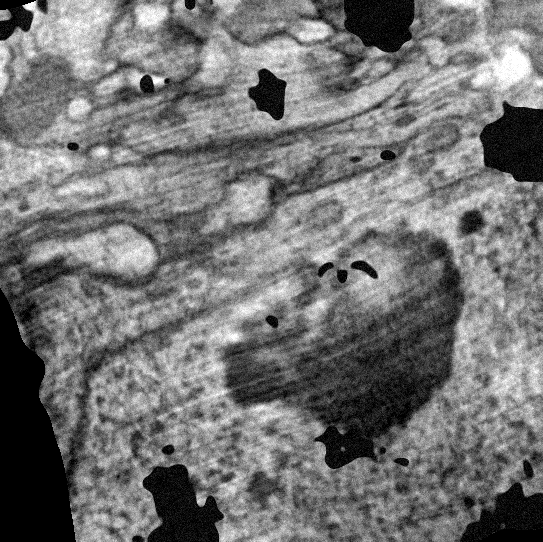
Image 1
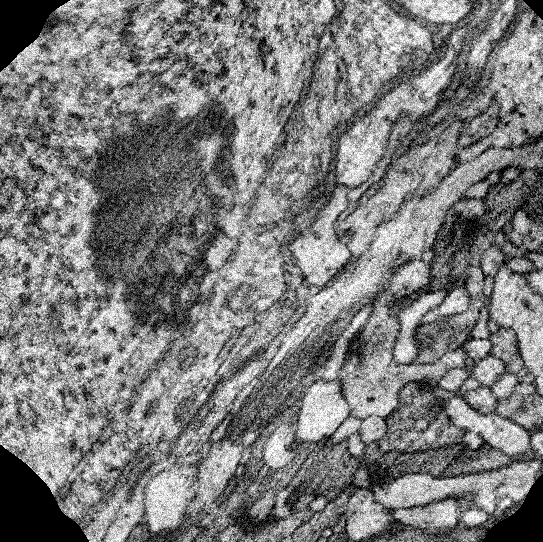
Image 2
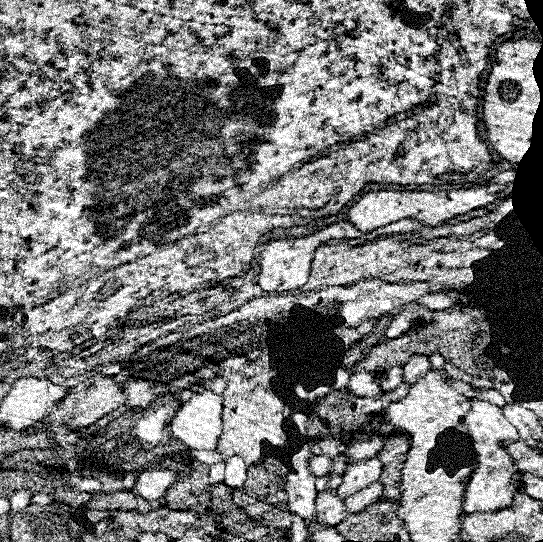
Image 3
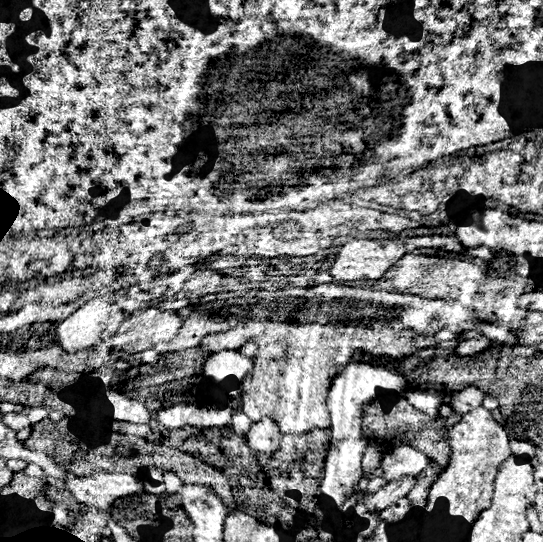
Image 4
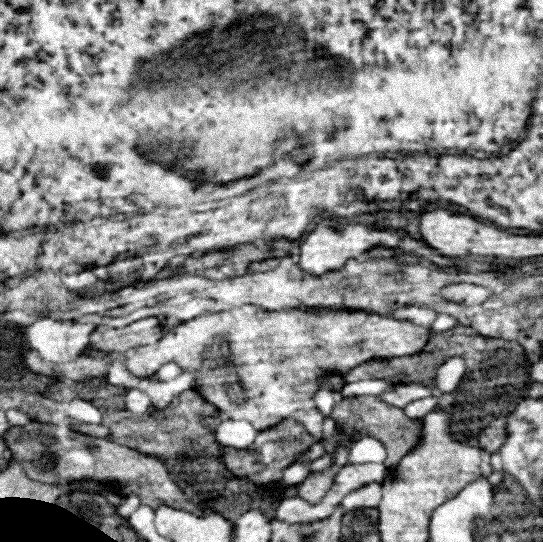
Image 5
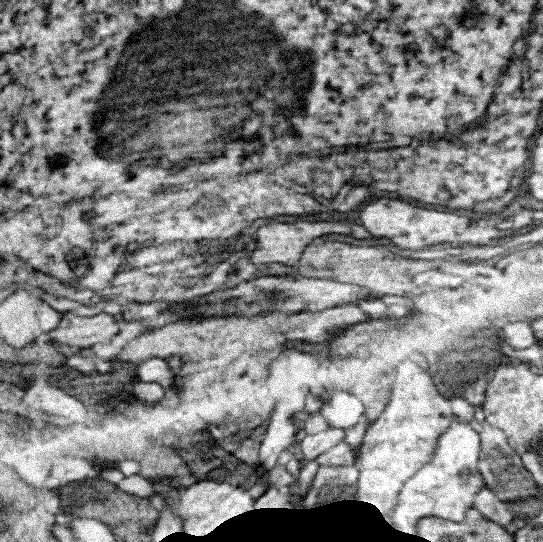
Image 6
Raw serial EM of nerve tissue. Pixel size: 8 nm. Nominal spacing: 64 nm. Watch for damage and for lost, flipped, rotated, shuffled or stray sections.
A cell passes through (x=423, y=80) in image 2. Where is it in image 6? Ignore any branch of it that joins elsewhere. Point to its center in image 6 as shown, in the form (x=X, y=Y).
(x=412, y=228)

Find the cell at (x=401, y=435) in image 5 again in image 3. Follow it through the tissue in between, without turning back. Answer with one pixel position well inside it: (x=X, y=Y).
(x=340, y=413)

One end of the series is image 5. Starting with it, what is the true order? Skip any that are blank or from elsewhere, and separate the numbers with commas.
5, 1, 6, 4, 3, 2

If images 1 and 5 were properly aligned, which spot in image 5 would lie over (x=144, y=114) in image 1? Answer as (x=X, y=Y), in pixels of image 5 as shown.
(x=388, y=355)

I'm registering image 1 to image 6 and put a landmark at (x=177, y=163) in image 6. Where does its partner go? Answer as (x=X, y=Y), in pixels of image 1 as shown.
(x=372, y=244)

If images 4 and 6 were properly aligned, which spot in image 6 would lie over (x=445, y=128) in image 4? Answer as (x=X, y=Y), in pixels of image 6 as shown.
(x=344, y=115)

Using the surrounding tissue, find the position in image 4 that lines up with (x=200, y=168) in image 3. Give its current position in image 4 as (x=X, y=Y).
(x=315, y=147)

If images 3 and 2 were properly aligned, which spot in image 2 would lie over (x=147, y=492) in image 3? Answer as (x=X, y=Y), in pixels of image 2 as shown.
(x=302, y=505)

